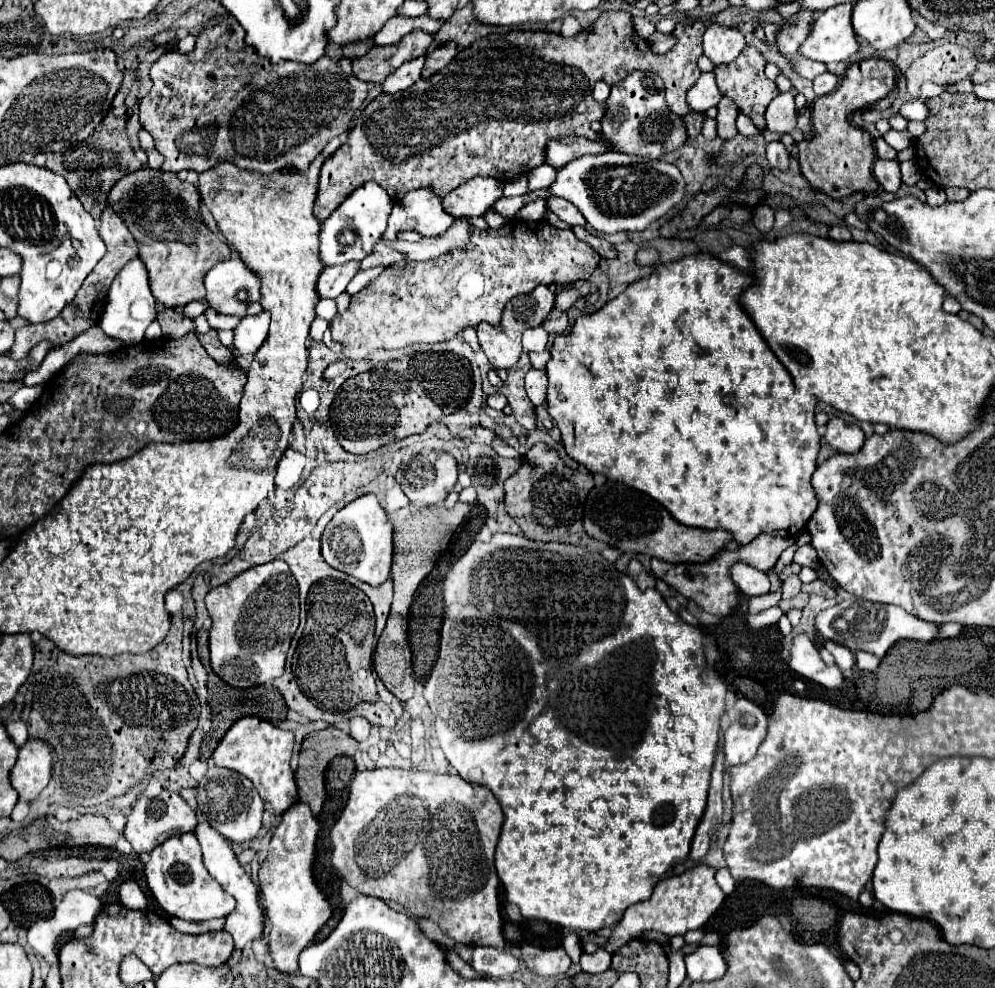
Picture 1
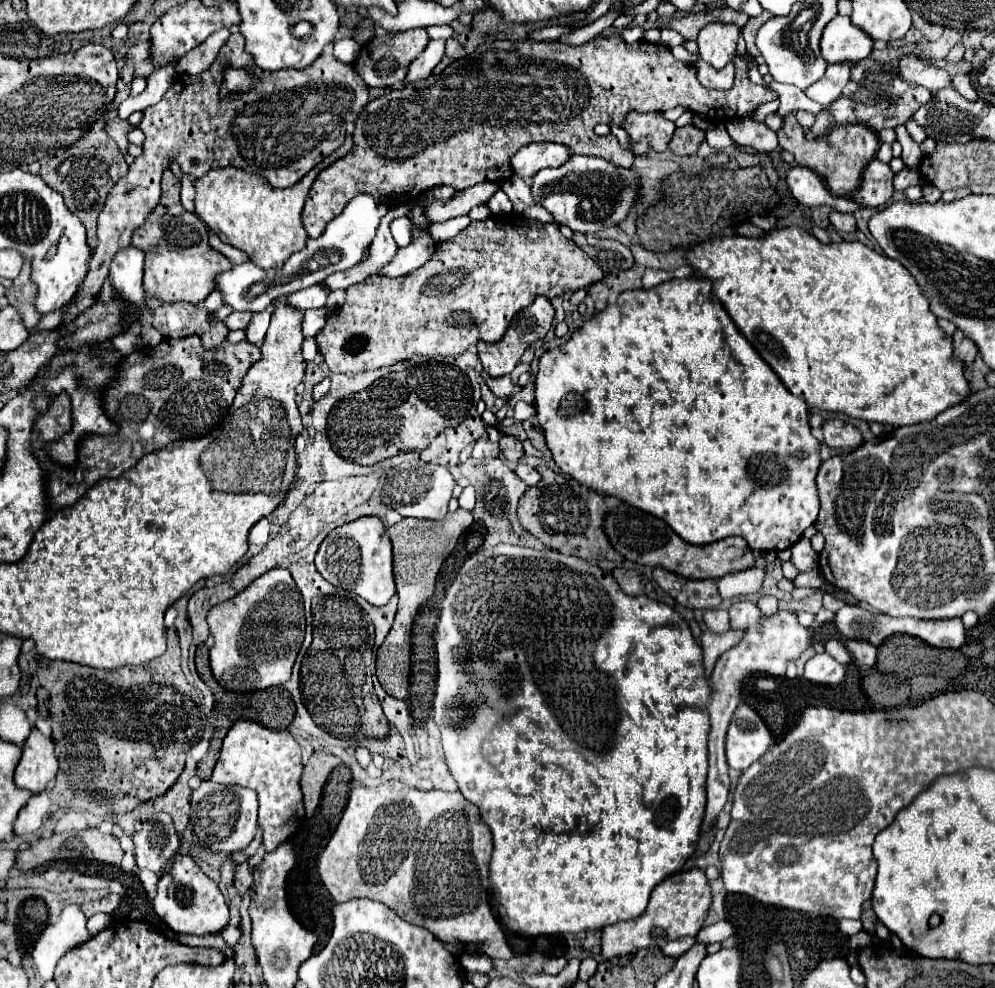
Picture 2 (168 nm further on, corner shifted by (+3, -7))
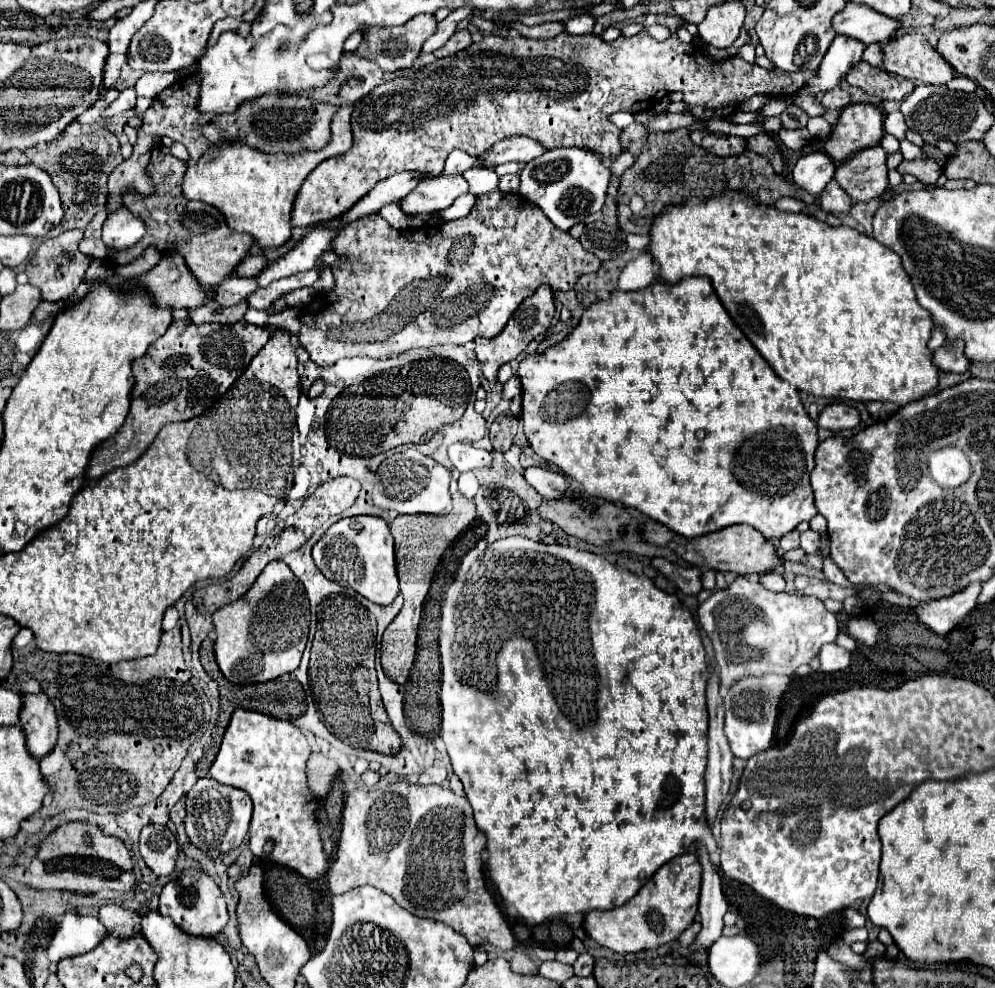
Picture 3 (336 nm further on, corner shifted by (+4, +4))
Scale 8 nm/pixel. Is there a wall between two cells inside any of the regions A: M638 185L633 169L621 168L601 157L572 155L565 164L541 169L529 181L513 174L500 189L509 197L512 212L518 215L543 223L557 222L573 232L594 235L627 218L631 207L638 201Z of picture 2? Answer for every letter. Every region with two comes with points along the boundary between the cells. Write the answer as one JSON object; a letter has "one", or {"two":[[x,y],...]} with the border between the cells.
{"A":{"two":[[529,181],[528,185],[532,197],[552,216],[554,221]]}}

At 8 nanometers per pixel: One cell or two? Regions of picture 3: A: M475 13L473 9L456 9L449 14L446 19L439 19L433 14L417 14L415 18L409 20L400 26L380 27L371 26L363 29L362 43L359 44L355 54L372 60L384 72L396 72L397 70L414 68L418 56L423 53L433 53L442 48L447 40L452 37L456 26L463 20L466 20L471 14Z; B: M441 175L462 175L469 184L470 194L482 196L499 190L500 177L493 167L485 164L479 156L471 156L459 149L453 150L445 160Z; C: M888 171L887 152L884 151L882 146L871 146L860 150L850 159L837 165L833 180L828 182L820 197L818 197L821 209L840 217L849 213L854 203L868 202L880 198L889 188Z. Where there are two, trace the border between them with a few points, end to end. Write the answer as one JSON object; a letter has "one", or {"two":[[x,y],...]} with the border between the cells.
{"A":{"two":[[439,19],[436,22],[436,29],[423,42],[422,51]]},"B":{"two":[[492,169],[472,167],[460,174]]},"C":{"two":[[833,178],[843,191],[853,203]]}}

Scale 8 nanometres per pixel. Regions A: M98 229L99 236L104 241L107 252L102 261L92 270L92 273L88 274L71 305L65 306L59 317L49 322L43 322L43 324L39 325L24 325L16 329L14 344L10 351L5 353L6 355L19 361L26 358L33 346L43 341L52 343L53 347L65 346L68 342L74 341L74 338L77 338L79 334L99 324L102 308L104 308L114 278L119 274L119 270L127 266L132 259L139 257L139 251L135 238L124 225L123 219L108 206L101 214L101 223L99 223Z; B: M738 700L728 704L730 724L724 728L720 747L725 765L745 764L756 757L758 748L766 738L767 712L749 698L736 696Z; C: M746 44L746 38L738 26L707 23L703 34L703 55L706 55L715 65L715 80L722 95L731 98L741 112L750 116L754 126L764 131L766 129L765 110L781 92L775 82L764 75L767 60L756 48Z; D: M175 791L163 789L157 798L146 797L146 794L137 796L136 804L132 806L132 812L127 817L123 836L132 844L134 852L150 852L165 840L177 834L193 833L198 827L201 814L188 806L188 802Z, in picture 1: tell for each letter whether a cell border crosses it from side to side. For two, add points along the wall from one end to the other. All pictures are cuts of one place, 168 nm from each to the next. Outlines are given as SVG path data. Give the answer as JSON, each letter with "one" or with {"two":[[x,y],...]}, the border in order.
{"A":"one","B":"one","C":{"two":[[746,45],[732,61],[715,65]]},"D":"one"}

